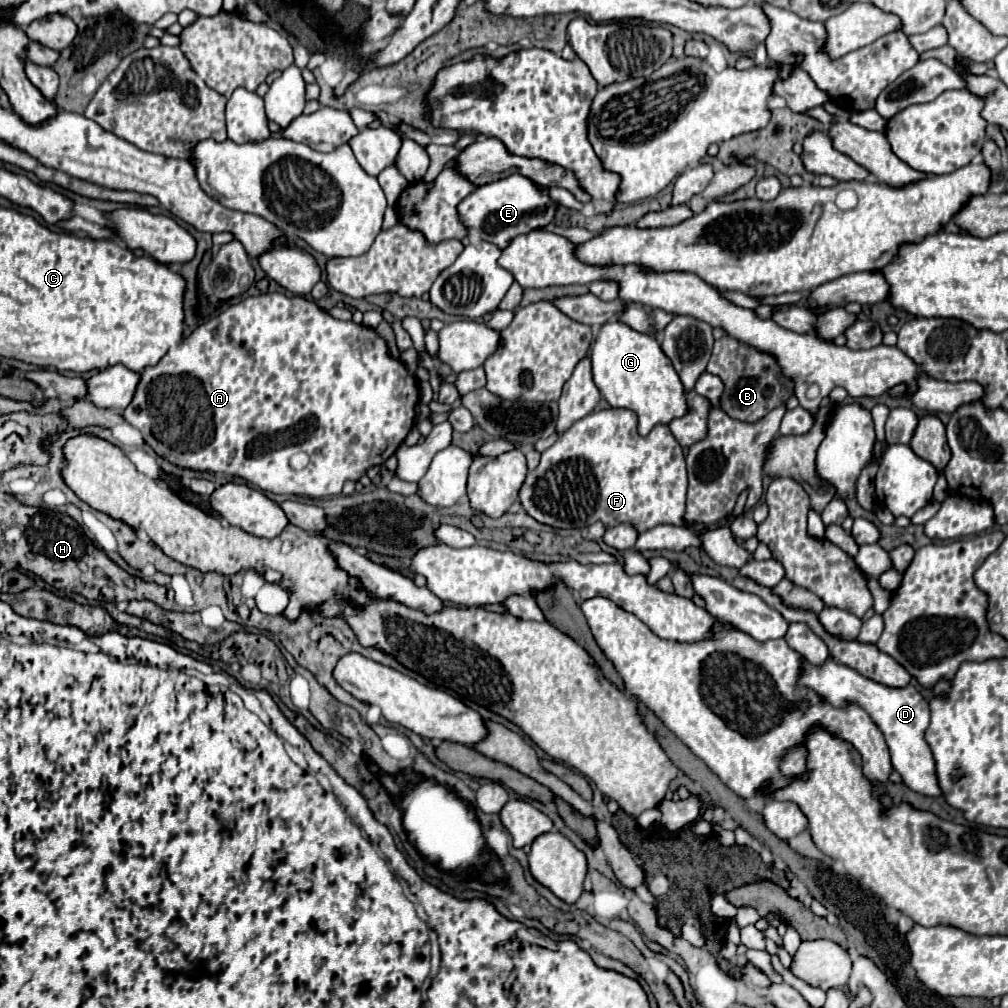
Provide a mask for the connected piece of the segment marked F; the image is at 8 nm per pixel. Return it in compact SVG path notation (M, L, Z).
M605 408L605 410L599 410L599 412L591 412L585 418L577 420L563 436L557 438L557 442L549 450L545 450L541 454L539 466L533 472L527 474L527 478L525 478L523 486L521 486L519 500L521 500L521 504L523 504L523 508L525 508L525 512L529 516L533 516L537 522L553 526L553 528L585 528L585 526L591 526L593 522L603 522L605 528L613 528L613 526L619 526L619 524L631 524L641 534L641 532L645 532L645 530L649 530L653 526L659 526L659 524L683 526L681 514L685 512L685 488L687 488L687 472L685 472L683 448L679 446L677 438L671 434L669 426L667 424L657 424L647 436L639 436L639 432L637 432L637 414L633 410L627 410L627 408Z

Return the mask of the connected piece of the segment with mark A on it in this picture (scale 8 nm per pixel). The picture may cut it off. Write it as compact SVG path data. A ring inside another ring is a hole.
M261 294L249 296L241 300L239 304L229 306L225 312L207 320L205 324L195 328L189 336L185 336L181 344L171 348L155 366L147 366L141 372L141 380L137 384L131 404L123 410L123 418L141 430L143 440L161 458L169 460L171 464L179 468L233 474L273 494L303 494L311 498L327 498L327 496L339 496L347 480L353 480L353 482L359 480L371 466L383 464L391 454L395 454L399 444L405 440L405 436L413 428L417 402L419 402L417 382L413 380L413 376L409 376L401 360L393 360L387 354L387 344L375 330L355 324L355 322L337 320L327 310L317 306L313 300L303 296L289 298L285 294ZM297 452L305 452L309 456L309 464L303 470L293 470L289 466L289 458Z

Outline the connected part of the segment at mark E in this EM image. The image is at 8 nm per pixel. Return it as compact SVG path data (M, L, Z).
M511 174L497 182L479 186L457 206L459 220L469 230L477 230L481 240L505 248L515 236L527 234L539 226L551 224L555 218L555 204L549 200L547 192L537 190L537 186L521 174Z

